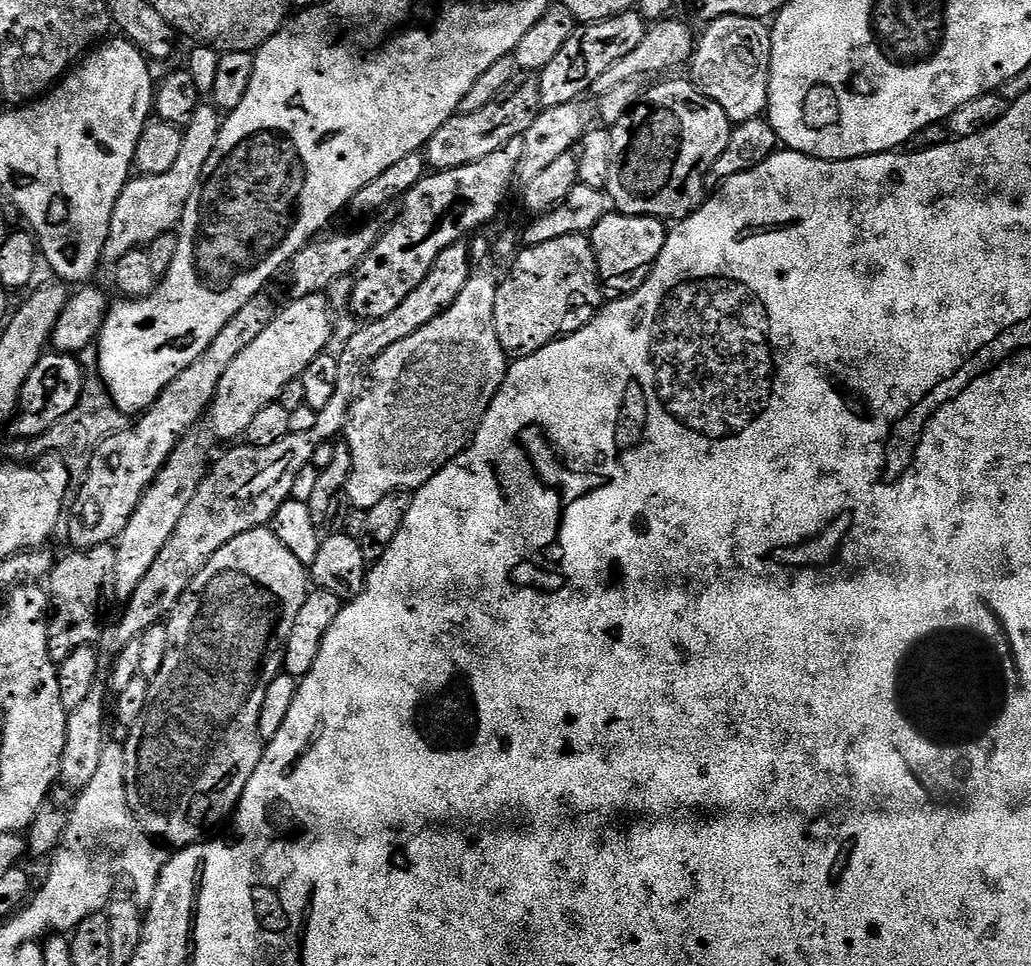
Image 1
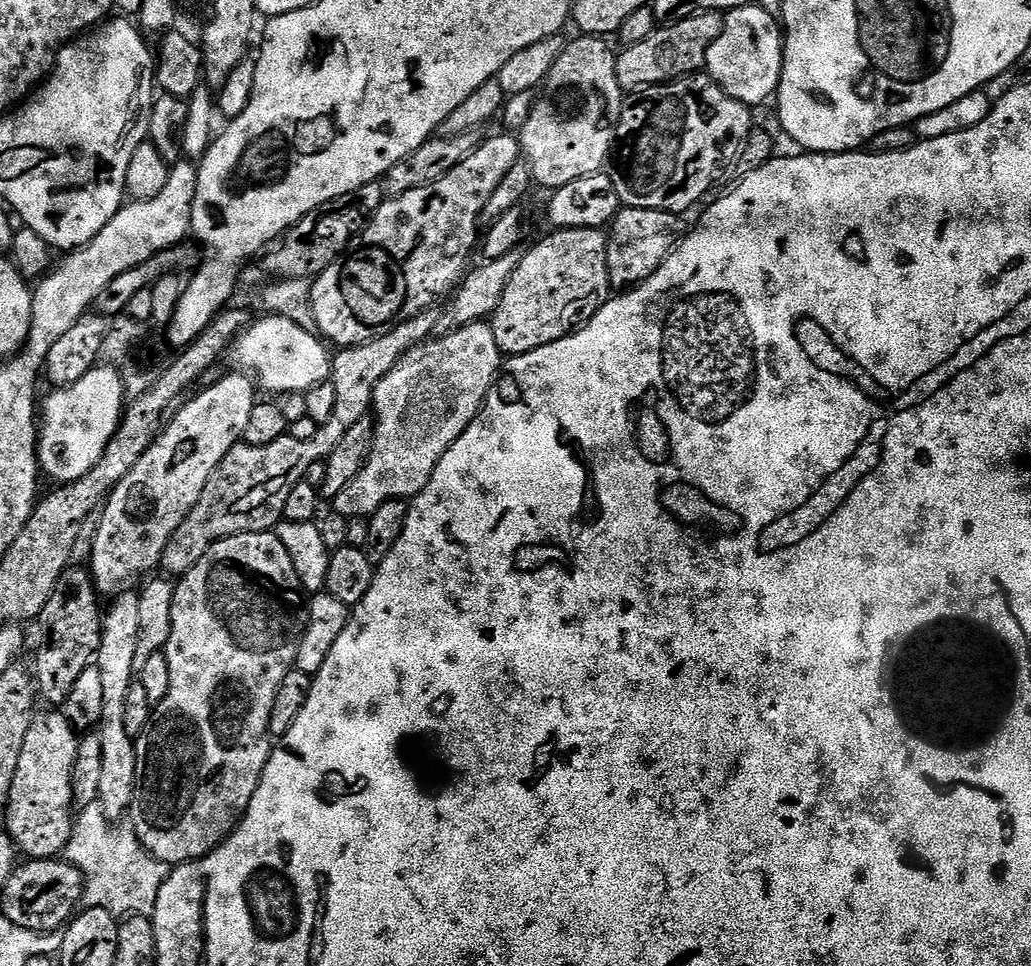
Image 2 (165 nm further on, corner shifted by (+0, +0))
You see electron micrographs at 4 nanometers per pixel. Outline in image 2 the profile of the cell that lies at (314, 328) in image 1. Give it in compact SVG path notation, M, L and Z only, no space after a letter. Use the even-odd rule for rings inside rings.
M235 375L222 377L189 404L177 407L176 417L163 425L156 441L138 458L134 470L108 493L92 540L90 571L97 593L115 593L124 586L119 584L163 561L174 530L182 526L198 502L210 474L214 474L233 446L243 441L250 410L258 403L258 388L251 375Z

